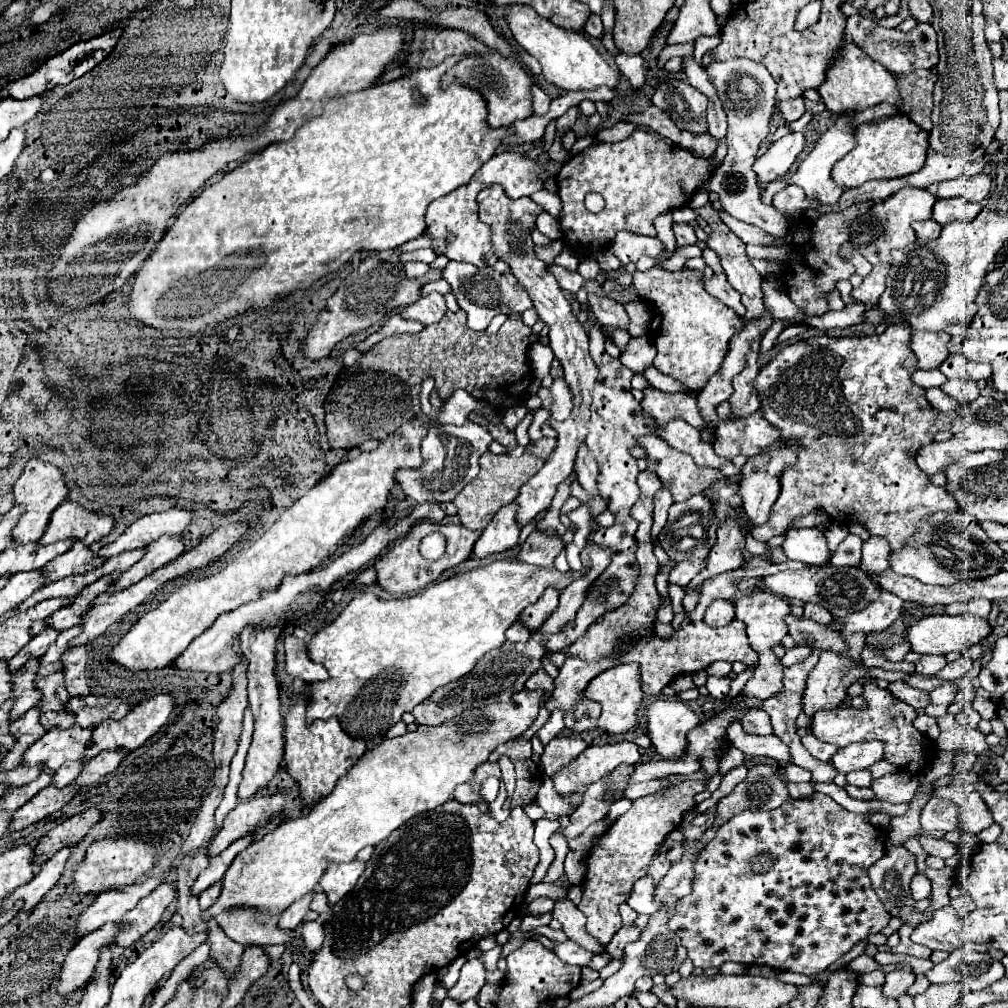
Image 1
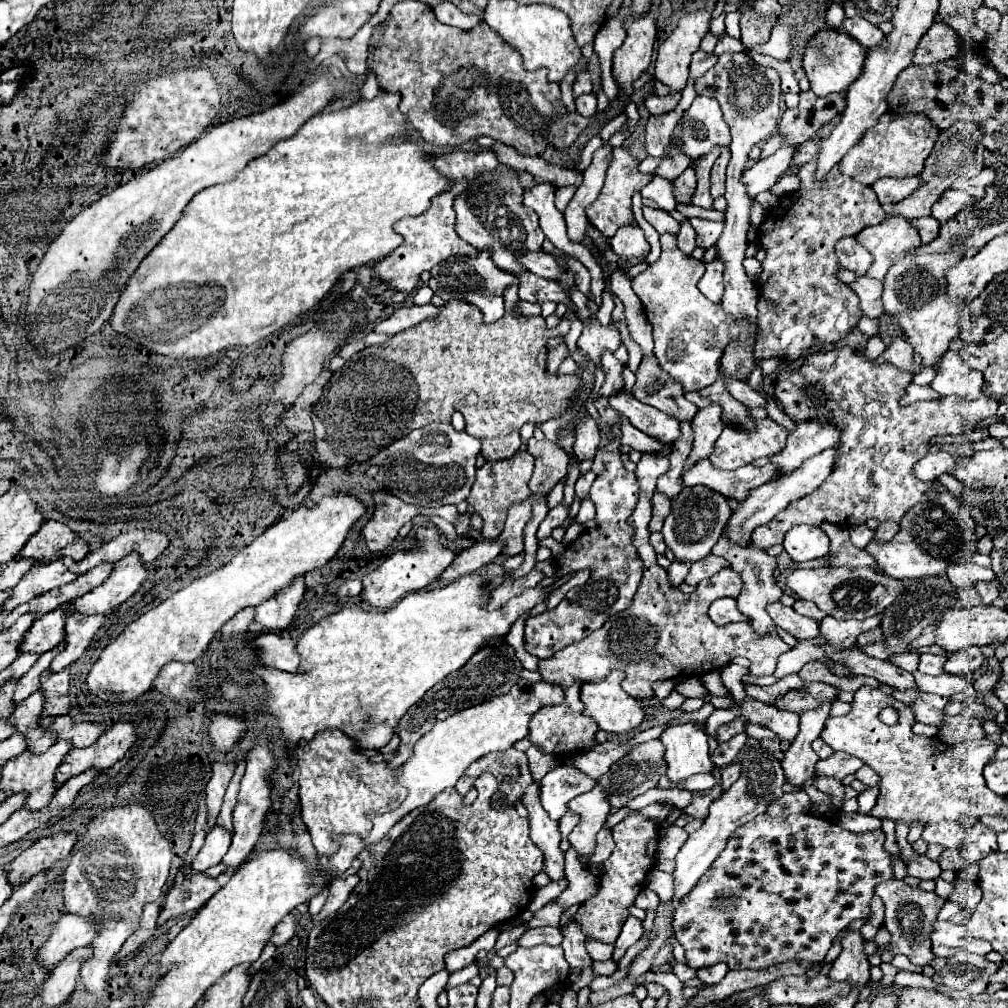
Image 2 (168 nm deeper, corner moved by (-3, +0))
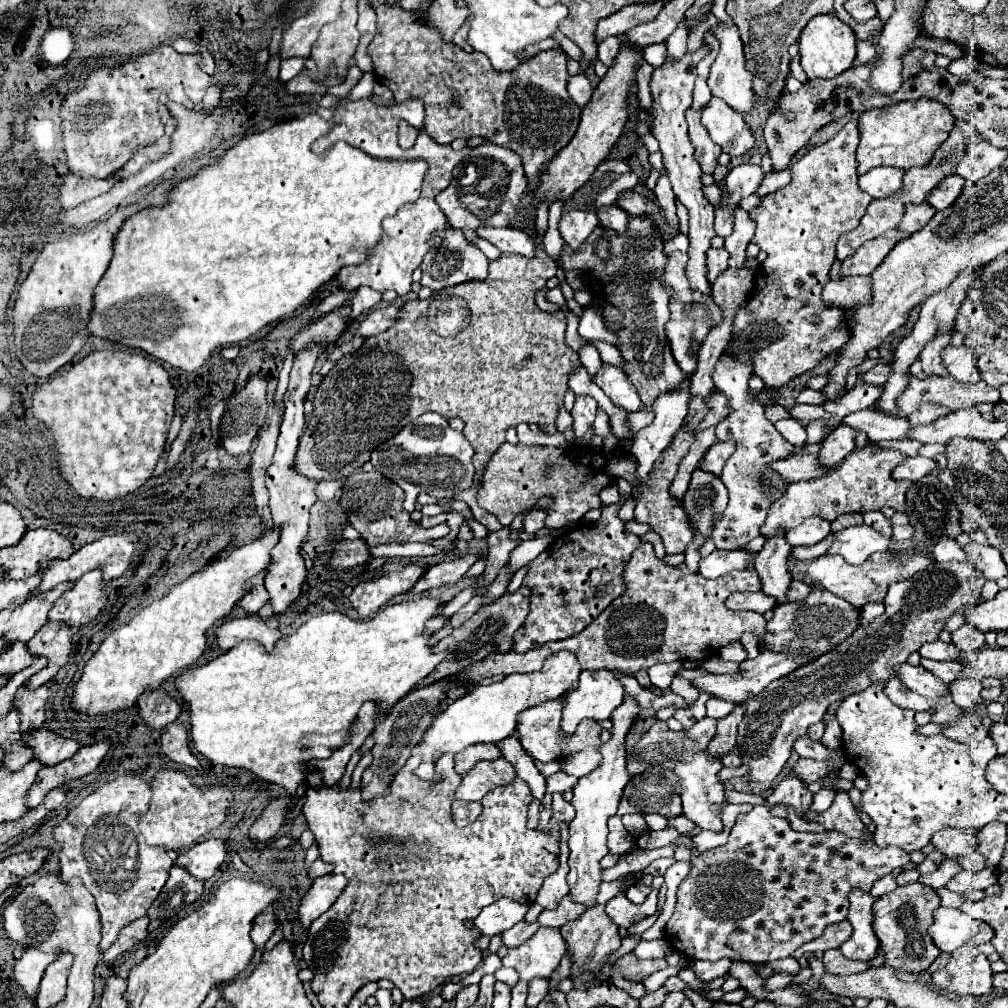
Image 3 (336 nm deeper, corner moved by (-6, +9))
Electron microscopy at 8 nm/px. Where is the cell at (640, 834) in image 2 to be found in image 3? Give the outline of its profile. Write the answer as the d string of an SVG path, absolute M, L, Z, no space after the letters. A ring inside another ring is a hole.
M596 905L578 921L562 925L560 933L568 943L568 955L572 959L570 977L580 965L588 965L588 969L604 965L604 957L620 949L618 927L606 915L604 905Z

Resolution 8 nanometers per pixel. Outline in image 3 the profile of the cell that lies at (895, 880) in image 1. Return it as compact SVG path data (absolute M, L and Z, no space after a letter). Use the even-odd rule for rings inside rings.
M918 881L904 887L896 887L874 903L874 933L880 941L878 953L886 957L884 965L896 971L922 973L934 963L934 959L940 955L940 949L936 949L932 939L928 937L928 927L934 921L932 913L938 907L940 897L936 895L936 891Z

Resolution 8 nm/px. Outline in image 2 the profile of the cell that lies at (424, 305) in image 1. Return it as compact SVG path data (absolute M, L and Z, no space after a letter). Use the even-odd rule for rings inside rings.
M425 304L425 306L401 306L397 308L387 320L381 320L375 326L375 332L383 332L383 334L399 334L407 328L413 328L417 324L421 324L423 320L435 318L439 314L439 308L435 304Z

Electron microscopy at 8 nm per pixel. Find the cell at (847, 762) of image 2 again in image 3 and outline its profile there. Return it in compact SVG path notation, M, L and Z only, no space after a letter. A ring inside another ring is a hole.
M798 759L792 767L792 775L800 777L800 781L804 781L806 785L818 781L820 777L824 777L828 773L828 763L824 761L814 761L814 759Z

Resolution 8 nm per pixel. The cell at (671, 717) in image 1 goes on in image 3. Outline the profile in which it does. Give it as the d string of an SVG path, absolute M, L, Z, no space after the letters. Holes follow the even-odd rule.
M684 739L684 761L680 761L674 769L674 773L680 777L684 791L682 791L682 807L684 807L684 817L688 817L694 825L700 829L710 829L710 831L722 831L724 825L720 821L720 815L712 809L712 805L722 805L726 795L726 785L720 781L718 771L722 769L720 759L710 759L708 751L694 753L694 741Z

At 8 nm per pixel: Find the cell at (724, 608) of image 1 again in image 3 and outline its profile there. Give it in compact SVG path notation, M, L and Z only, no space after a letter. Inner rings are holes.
M732 593L726 599L728 609L746 609L746 611L756 611L756 613L766 613L776 607L776 601L768 597L766 593Z

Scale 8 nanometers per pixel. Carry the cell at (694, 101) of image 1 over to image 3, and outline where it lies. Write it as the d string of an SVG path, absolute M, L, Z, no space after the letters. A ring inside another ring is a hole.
M716 97L702 111L702 125L706 127L712 141L718 143L724 153L732 157L744 155L756 143L752 129L740 117L740 113L736 113L722 99Z

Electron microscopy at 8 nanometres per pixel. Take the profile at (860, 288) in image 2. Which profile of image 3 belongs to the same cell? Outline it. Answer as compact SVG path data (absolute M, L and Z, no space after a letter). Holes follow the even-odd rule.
M846 277L838 281L828 281L824 285L824 303L830 307L850 307L854 303L866 303L870 299L870 281L868 277Z

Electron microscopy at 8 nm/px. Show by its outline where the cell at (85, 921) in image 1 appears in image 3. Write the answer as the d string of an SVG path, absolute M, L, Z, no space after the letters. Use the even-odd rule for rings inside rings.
M28 947L22 955L22 959L14 965L14 981L24 989L26 997L34 997L40 985L40 979L44 975L44 969L56 959L56 953L44 953L40 949Z

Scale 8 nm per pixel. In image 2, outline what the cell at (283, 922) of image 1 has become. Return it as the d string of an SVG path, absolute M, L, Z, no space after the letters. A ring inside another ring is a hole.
M287 914L287 916L283 918L281 926L275 928L275 932L273 932L273 936L271 936L271 942L277 944L277 946L285 944L287 940L291 940L291 938L295 936L295 926L297 926L297 924L295 924L295 916L293 916L293 914Z

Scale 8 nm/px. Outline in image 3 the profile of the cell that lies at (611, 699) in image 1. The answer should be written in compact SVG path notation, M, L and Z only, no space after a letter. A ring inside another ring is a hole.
M586 669L580 673L578 689L568 691L564 697L562 729L574 733L582 719L608 719L622 701L624 689L608 669Z

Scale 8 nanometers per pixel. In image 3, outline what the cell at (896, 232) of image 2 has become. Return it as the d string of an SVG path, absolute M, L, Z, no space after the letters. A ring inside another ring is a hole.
M890 229L882 237L876 237L876 239L868 241L852 257L848 257L842 263L840 279L850 277L850 275L868 275L868 273L872 273L882 263L882 259L894 249L894 245L904 237L908 237L908 235L898 231L898 229Z

